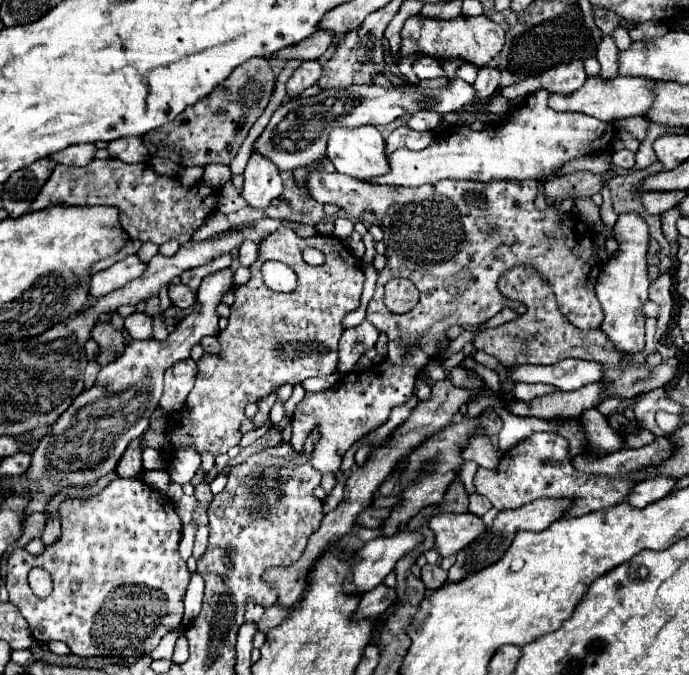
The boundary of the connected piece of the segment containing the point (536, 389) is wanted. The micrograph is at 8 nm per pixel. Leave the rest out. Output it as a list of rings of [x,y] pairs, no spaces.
[[[516,383],[514,397],[520,399],[520,401],[532,401],[536,397],[550,395],[554,391],[558,391],[558,389],[552,387],[552,385],[544,385],[544,383]]]

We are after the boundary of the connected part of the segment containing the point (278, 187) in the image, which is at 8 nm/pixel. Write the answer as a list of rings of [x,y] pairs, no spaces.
[[[252,153],[248,167],[244,171],[244,187],[242,197],[248,203],[248,207],[266,211],[276,197],[282,193],[282,179],[280,173],[276,173],[276,167],[270,161],[264,161],[264,157],[256,157]]]

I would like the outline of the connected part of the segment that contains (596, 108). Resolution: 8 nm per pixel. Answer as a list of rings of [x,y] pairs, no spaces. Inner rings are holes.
[[[600,75],[586,77],[584,87],[580,87],[576,93],[556,93],[550,97],[552,109],[572,109],[580,113],[588,113],[600,121],[620,121],[636,115],[646,115],[652,109],[652,103],[656,99],[656,83],[648,77],[626,77],[618,75],[614,79],[602,79]]]

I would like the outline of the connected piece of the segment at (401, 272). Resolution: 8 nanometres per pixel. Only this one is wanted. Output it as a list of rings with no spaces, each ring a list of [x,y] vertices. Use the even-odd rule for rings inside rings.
[[[320,171],[320,173],[310,173],[310,179],[308,179],[306,187],[310,189],[312,199],[316,199],[318,203],[338,205],[338,207],[344,209],[350,217],[354,217],[354,219],[360,219],[360,217],[362,217],[364,223],[382,227],[384,233],[386,233],[386,237],[390,239],[390,243],[392,243],[392,239],[394,239],[394,245],[388,245],[388,251],[386,251],[386,267],[378,273],[376,291],[374,291],[374,297],[370,299],[368,311],[366,311],[366,319],[368,319],[378,331],[382,331],[382,333],[388,335],[388,357],[386,357],[386,361],[378,367],[378,373],[374,375],[374,379],[362,381],[362,387],[360,387],[360,383],[350,385],[350,387],[344,387],[344,385],[340,383],[340,385],[336,385],[334,389],[326,389],[326,391],[318,391],[318,393],[306,393],[306,397],[296,405],[296,411],[294,411],[294,415],[292,415],[292,439],[290,439],[290,441],[292,441],[294,449],[302,449],[304,437],[306,437],[314,427],[320,427],[322,437],[320,437],[320,441],[318,441],[318,445],[316,445],[316,455],[314,455],[314,465],[316,465],[316,469],[320,469],[320,473],[328,473],[328,471],[336,473],[336,471],[340,469],[340,461],[342,461],[344,453],[346,453],[360,437],[364,437],[366,433],[370,433],[370,431],[378,429],[382,423],[386,423],[386,419],[390,417],[390,411],[392,411],[396,405],[406,403],[406,401],[414,395],[414,383],[416,383],[418,371],[422,371],[424,365],[428,365],[436,355],[440,355],[440,353],[450,345],[450,339],[446,337],[446,331],[448,331],[452,325],[464,325],[464,327],[484,325],[484,323],[490,321],[496,313],[500,313],[504,307],[510,307],[510,309],[514,309],[514,311],[518,311],[518,313],[524,313],[526,305],[522,305],[522,303],[518,303],[518,301],[512,301],[510,297],[504,297],[504,295],[498,291],[498,279],[504,275],[504,271],[510,271],[510,269],[516,267],[516,265],[530,265],[530,267],[534,267],[534,271],[538,273],[538,277],[544,279],[544,281],[548,283],[548,287],[554,291],[556,301],[558,301],[558,309],[568,317],[568,321],[570,321],[572,325],[576,325],[576,327],[580,327],[580,329],[596,329],[596,327],[600,327],[602,313],[600,313],[600,303],[596,301],[594,285],[596,285],[596,277],[598,277],[598,273],[600,273],[600,265],[602,265],[602,263],[600,263],[598,255],[594,253],[594,245],[592,245],[594,237],[592,237],[592,231],[590,231],[584,223],[580,223],[578,219],[572,219],[572,217],[566,217],[564,221],[560,221],[556,207],[550,207],[550,209],[546,209],[546,211],[538,211],[538,209],[534,207],[534,199],[536,199],[536,195],[538,195],[538,183],[536,183],[536,181],[490,181],[490,183],[480,183],[480,181],[440,181],[440,183],[422,185],[422,187],[396,187],[396,185],[372,185],[372,183],[368,183],[368,181],[356,181],[356,179],[352,179],[352,177],[344,177],[342,173],[336,173],[336,171],[334,171],[334,173]],[[392,277],[408,277],[408,279],[414,281],[414,285],[418,287],[418,291],[420,291],[420,301],[418,301],[416,309],[412,309],[410,313],[396,315],[396,313],[390,313],[388,309],[384,309],[384,301],[382,301],[384,283],[390,281]]]

